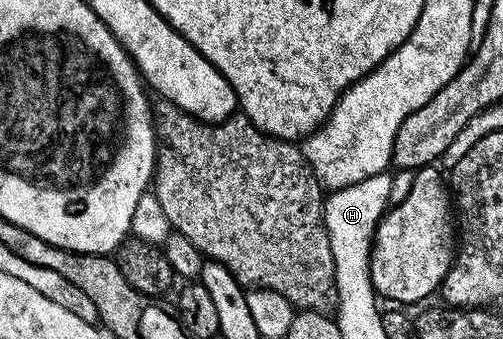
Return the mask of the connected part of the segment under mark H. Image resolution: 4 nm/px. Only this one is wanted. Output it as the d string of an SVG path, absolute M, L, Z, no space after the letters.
M385 172L370 180L362 180L362 184L329 193L323 203L324 230L328 233L330 252L336 265L334 292L337 297L346 297L344 314L382 312L372 283L372 244L376 241L376 229L380 227L393 201L390 175L391 173Z

